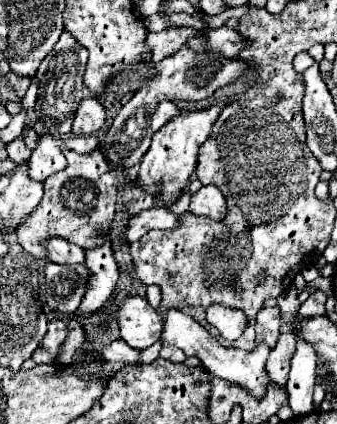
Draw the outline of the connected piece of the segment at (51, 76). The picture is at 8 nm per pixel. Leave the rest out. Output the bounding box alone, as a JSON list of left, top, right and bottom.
[33,30,87,134]

